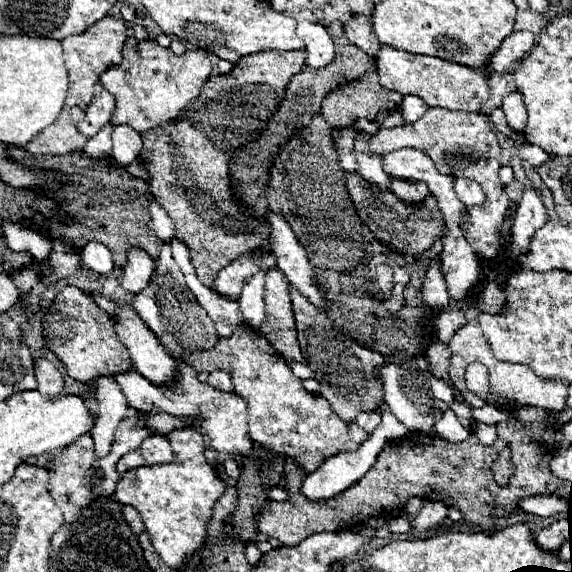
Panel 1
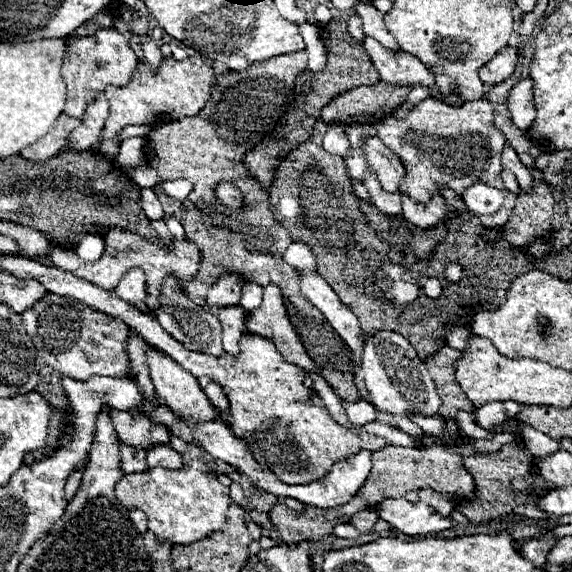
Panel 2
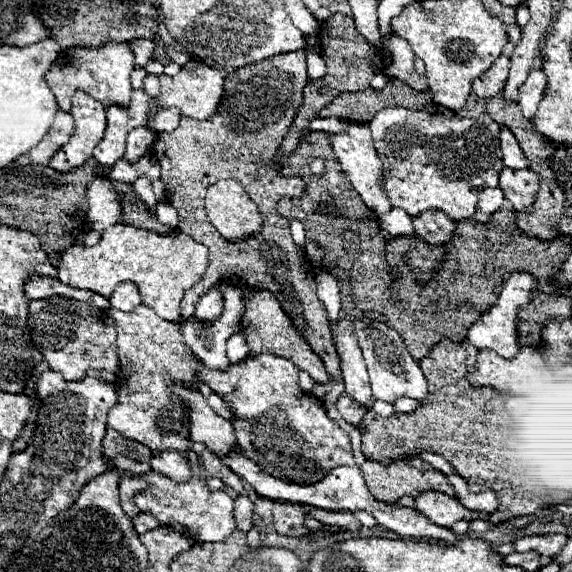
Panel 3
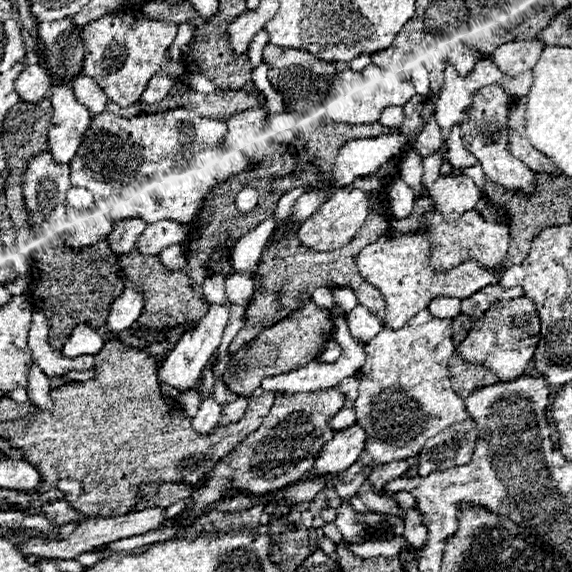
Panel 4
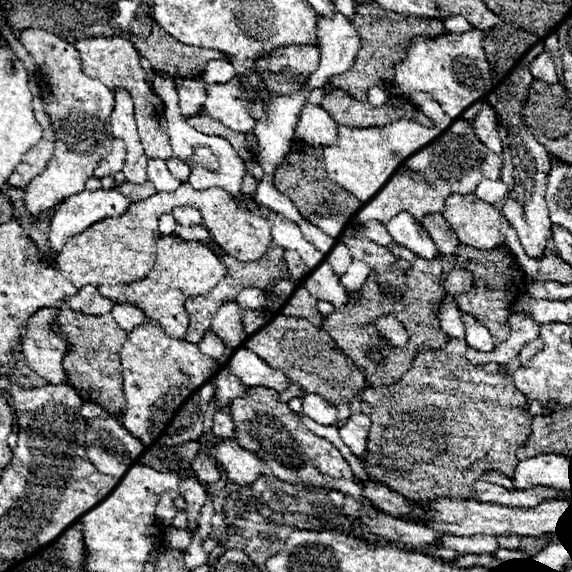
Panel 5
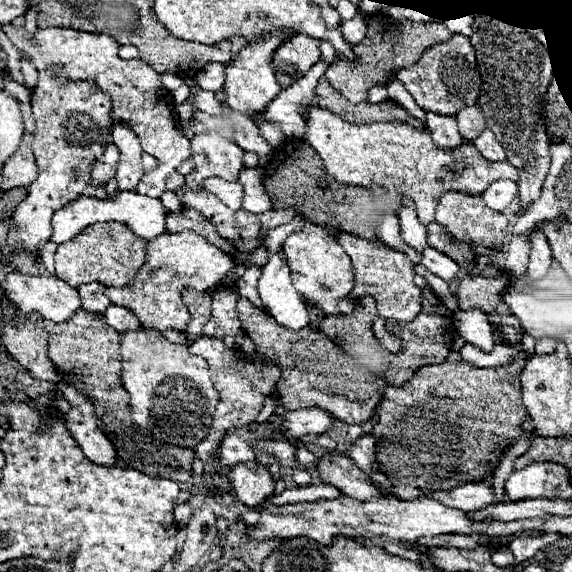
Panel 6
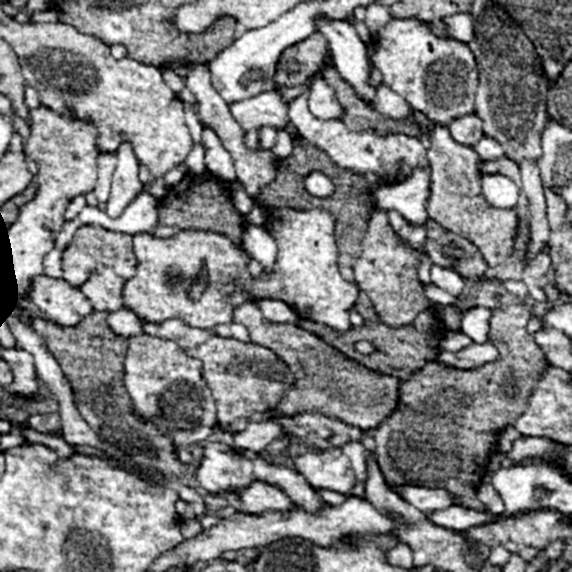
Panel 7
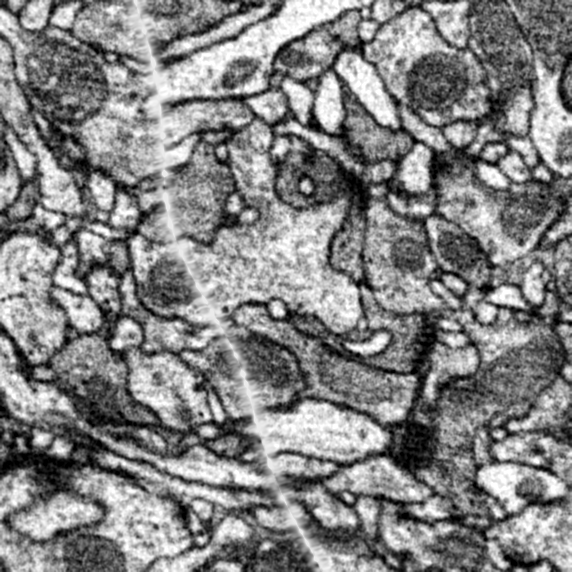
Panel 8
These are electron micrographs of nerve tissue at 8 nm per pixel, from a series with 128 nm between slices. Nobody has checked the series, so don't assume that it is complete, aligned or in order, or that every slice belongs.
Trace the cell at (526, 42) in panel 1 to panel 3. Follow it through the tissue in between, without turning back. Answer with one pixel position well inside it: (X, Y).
(493, 83)

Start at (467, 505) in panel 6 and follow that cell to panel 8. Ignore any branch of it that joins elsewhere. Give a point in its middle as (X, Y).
(379, 476)

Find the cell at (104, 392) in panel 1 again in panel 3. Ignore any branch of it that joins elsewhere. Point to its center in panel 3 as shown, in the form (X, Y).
(88, 568)

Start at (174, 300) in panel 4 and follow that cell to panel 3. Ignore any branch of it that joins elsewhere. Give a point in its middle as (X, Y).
(400, 250)

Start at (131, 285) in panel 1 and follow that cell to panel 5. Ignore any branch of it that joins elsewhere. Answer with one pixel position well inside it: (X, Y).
(126, 316)

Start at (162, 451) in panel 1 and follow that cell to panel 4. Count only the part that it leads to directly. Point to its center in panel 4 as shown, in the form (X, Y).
(379, 477)

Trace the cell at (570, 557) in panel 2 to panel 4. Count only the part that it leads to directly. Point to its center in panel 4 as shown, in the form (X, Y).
(96, 532)

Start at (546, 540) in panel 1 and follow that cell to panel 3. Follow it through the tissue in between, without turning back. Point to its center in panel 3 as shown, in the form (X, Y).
(530, 562)

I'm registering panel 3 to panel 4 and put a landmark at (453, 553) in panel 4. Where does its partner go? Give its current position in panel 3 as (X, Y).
(115, 552)

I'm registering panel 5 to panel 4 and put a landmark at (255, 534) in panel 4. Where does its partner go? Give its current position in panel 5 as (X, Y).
(309, 529)

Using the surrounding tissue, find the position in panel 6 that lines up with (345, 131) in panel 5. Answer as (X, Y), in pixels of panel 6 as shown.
(340, 126)

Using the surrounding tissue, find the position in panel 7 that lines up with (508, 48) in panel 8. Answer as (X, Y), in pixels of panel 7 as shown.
(509, 52)

